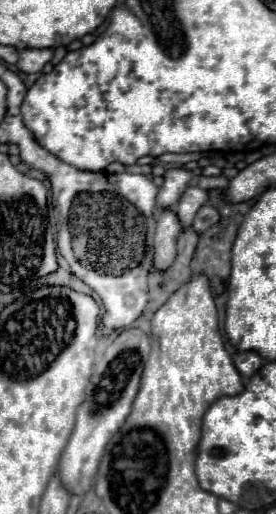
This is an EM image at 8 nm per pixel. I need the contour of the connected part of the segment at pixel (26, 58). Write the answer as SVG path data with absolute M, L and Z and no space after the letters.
M26 48L20 52L20 58L18 58L18 68L26 74L32 74L32 72L42 72L44 64L52 58L52 48Z

